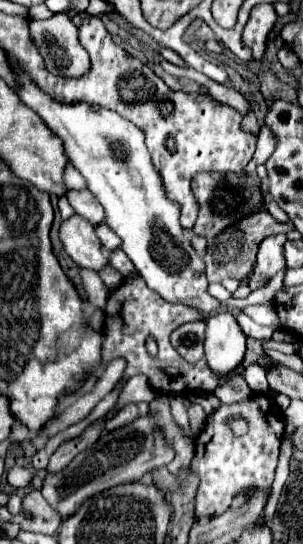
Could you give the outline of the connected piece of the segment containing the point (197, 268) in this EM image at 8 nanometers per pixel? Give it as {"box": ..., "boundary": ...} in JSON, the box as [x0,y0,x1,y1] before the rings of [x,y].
{"box":[17,71,286,319],"boundary":[[[17,71],[21,77],[21,89],[19,89],[19,97],[21,101],[31,107],[43,121],[45,125],[53,131],[53,135],[57,135],[63,141],[65,147],[65,155],[69,157],[69,161],[79,169],[79,173],[85,177],[87,189],[97,197],[97,201],[103,205],[105,209],[105,223],[121,237],[123,241],[123,251],[129,255],[129,259],[133,261],[135,269],[139,271],[139,275],[145,279],[147,287],[157,291],[165,301],[169,303],[179,303],[191,309],[197,309],[201,319],[207,319],[211,315],[211,311],[219,309],[219,307],[244,309],[247,305],[272,303],[276,291],[283,286],[286,268],[279,271],[270,281],[269,285],[252,291],[245,299],[235,299],[230,297],[224,302],[213,299],[207,293],[207,279],[205,279],[205,265],[201,261],[201,257],[195,253],[195,249],[189,243],[189,235],[185,235],[183,227],[179,225],[179,207],[177,203],[169,201],[163,193],[163,185],[159,175],[153,171],[151,165],[151,155],[145,147],[145,137],[141,133],[139,127],[135,127],[133,123],[129,123],[127,119],[123,119],[121,115],[109,111],[109,109],[97,109],[91,107],[87,103],[75,103],[75,105],[65,105],[59,103],[55,99],[51,99],[49,95],[45,95],[27,75],[23,75],[21,71]]]}

